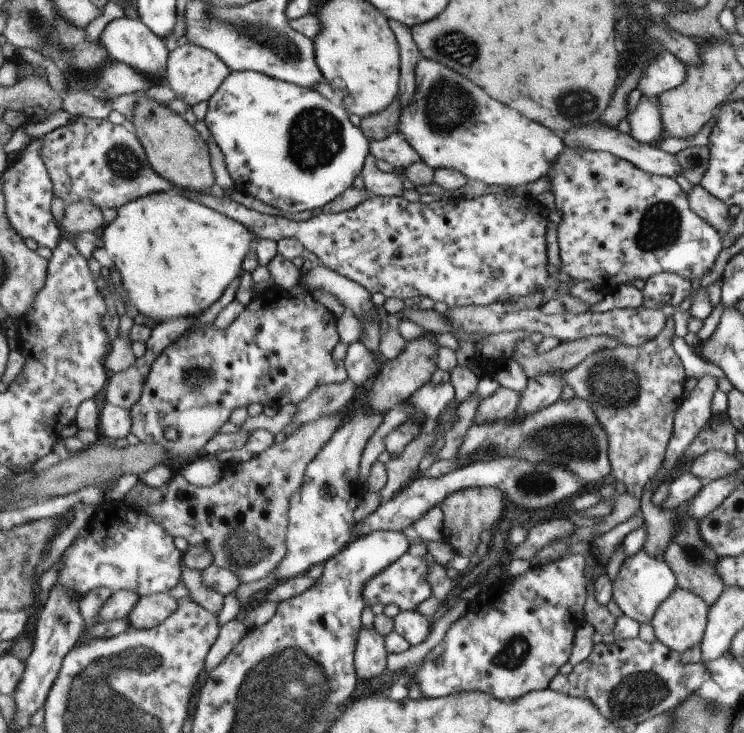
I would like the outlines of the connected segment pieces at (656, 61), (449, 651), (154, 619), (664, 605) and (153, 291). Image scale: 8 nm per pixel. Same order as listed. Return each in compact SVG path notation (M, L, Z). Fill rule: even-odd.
M663 49L644 64L637 89L645 97L657 97L664 90L679 86L685 78L684 70L682 61Z
M572 554L563 557L555 562L549 562L539 564L537 566L531 566L524 573L509 577L511 580L501 580L493 586L490 586L487 591L480 592L477 597L468 604L468 609L462 617L459 617L453 622L446 630L444 637L440 643L431 649L425 656L425 660L415 674L415 679L419 684L419 688L423 693L423 697L446 697L449 695L456 695L457 693L466 693L473 691L483 691L491 693L499 699L505 700L517 700L531 691L542 691L549 688L549 682L561 672L563 664L570 662L570 656L575 647L575 635L578 632L578 628L583 626L586 622L585 619L585 605L587 597L589 596L589 578L585 576L585 556L583 554ZM435 658L442 658L439 663Z
M169 593L145 595L128 616L131 628L149 630L163 624L178 608L179 601Z
M676 586L659 605L652 623L659 641L683 652L702 640L708 621L708 604L694 592Z
M163 191L153 194L145 195L135 201L127 203L123 208L116 210L117 215L113 221L103 227L102 242L106 252L114 261L114 266L117 268L122 278L123 287L127 290L130 299L129 304L134 305L139 314L145 314L152 319L157 319L158 324L167 319L176 319L179 317L190 317L191 315L198 315L203 310L207 310L209 306L213 306L223 294L225 290L231 286L231 282L241 276L244 272L244 262L247 254L251 249L255 249L255 244L259 240L252 235L252 232L243 226L239 221L233 220L225 213L217 212L215 209L209 208L207 205L195 200L192 196L187 196L183 192L177 191Z

